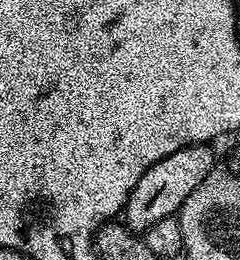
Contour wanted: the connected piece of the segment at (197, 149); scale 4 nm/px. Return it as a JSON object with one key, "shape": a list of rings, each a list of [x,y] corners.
{"shape":[[[190,144],[186,148],[176,150],[176,154],[168,154],[168,158],[160,158],[160,162],[148,169],[140,182],[136,182],[128,198],[124,209],[126,227],[142,234],[148,226],[160,222],[160,218],[177,214],[188,194],[192,194],[192,190],[196,190],[196,186],[200,186],[200,182],[204,182],[204,178],[208,178],[208,174],[215,171],[212,149],[210,144]]]}

